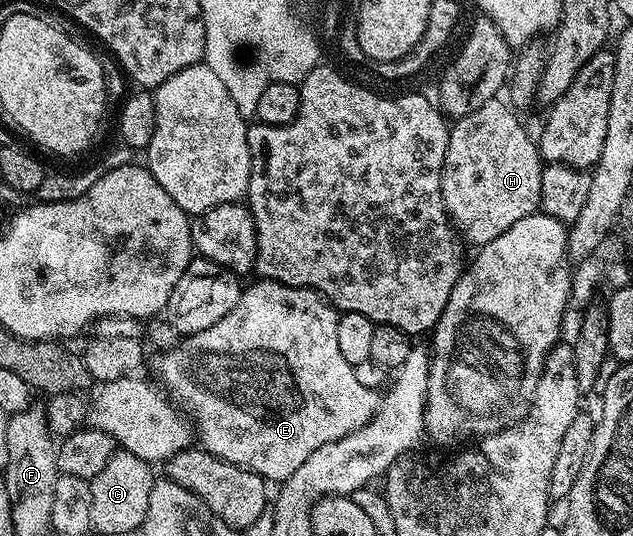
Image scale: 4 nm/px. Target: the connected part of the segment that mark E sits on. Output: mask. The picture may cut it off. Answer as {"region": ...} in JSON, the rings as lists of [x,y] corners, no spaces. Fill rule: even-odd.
{"region":[[[260,278],[255,282],[257,284],[252,284],[249,288],[247,285],[241,291],[234,310],[230,310],[230,314],[226,314],[226,318],[214,322],[214,326],[210,326],[206,330],[198,330],[185,335],[172,349],[166,349],[159,353],[160,376],[158,375],[158,380],[176,407],[194,421],[194,436],[199,447],[204,448],[212,456],[222,458],[234,466],[245,468],[264,477],[265,481],[273,482],[272,480],[274,480],[273,483],[278,484],[298,470],[298,467],[302,466],[302,463],[306,462],[306,458],[318,450],[319,446],[337,441],[338,438],[346,437],[354,430],[364,426],[377,412],[382,396],[378,390],[362,386],[357,381],[354,365],[346,362],[346,358],[340,353],[337,324],[340,314],[320,293],[312,288],[286,286],[276,280]]]}

